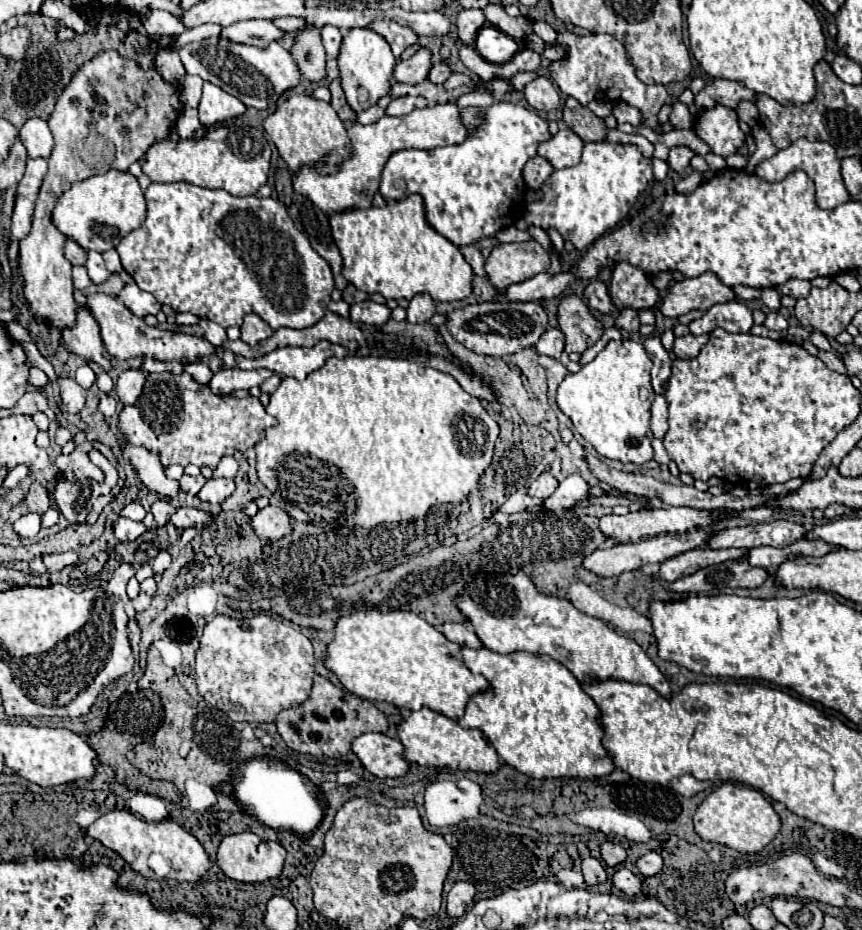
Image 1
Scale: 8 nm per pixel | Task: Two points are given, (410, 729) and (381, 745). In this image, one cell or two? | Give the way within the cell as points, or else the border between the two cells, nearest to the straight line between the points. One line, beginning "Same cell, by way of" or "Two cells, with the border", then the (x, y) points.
Two cells, with the border (398, 739), (401, 741), (401, 744), (403, 744), (403, 746), (405, 747), (404, 755), (410, 763)

